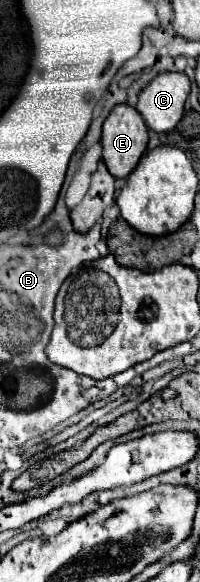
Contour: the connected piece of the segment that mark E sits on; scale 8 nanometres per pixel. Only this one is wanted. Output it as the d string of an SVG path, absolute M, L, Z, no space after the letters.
M120 104L104 122L102 158L114 178L128 178L146 152L148 128L136 108Z

